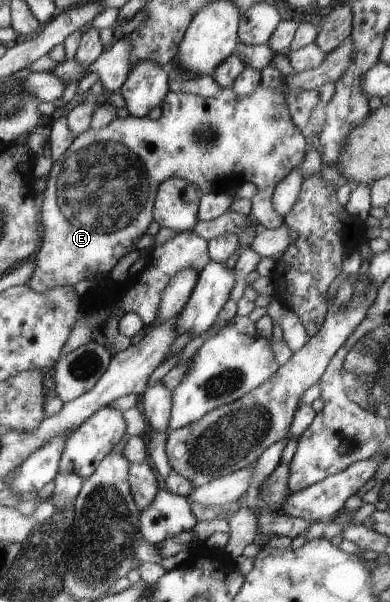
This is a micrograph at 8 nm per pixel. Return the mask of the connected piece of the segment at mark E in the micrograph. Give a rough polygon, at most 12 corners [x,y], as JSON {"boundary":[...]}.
{"boundary":[[277,89],[168,90],[79,133],[47,175],[36,293],[111,275],[157,185],[249,181],[271,205],[306,140]]}

